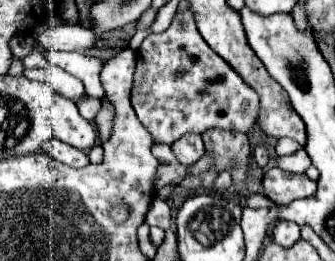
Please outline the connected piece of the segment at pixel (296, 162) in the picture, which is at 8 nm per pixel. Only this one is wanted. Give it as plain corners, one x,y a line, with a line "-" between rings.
299,149
299,153
295,153
295,155
279,157
279,159
277,159
277,167
285,169
285,171
291,171
291,169
293,169
293,171
303,173
309,165
311,165
311,159
309,159
309,155
305,153
305,149

